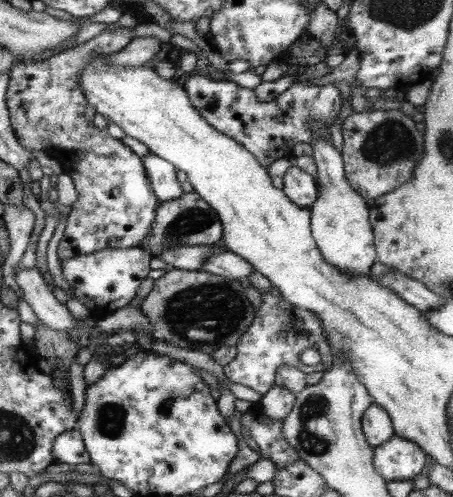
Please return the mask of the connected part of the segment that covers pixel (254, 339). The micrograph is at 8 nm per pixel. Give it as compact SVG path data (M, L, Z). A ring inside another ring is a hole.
M274 286L262 292L260 309L255 311L254 320L235 345L236 357L223 366L224 376L236 384L255 390L258 396L266 394L275 385L276 369L279 366L293 366L310 374L324 371L334 362L330 345L323 335L321 320L312 311L296 308L286 302ZM308 348L318 350L322 356L319 364L308 366L300 361L300 355Z

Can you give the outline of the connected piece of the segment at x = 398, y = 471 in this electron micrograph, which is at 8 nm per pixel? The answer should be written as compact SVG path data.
M394 435L373 450L376 472L388 481L414 480L428 455L415 442Z

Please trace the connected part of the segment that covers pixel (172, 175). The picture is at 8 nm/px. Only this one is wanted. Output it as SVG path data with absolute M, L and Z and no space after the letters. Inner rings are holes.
M154 154L142 158L151 190L159 202L174 200L184 194L184 190L176 177L177 168L171 163Z

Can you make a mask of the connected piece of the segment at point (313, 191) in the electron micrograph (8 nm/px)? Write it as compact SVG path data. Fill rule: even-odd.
M293 164L283 176L284 194L298 206L309 208L318 196L318 187L311 174Z

